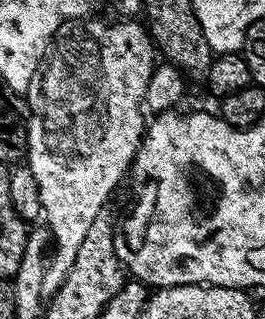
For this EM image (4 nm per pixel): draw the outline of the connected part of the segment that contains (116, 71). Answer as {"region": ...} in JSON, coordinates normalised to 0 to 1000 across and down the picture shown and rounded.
{"region":[[[449,56],[464,63],[442,66],[438,75],[415,75],[404,63],[343,60],[249,63],[211,94],[94,292],[94,348],[102,354],[102,483],[94,514],[98,524],[113,527],[125,558],[140,571],[158,687],[177,687],[177,702],[192,712],[192,771],[185,768],[185,799],[174,806],[155,900],[155,922],[166,934],[189,934],[215,922],[215,909],[230,897],[230,884],[245,884],[260,846],[275,846],[275,818],[291,812],[291,784],[306,771],[306,755],[321,749],[321,734],[336,734],[336,708],[351,708],[351,696],[366,680],[392,674],[400,652],[389,649],[400,646],[404,624],[419,614],[419,599],[460,564],[472,564],[472,542],[491,530],[494,508],[509,495],[509,473],[525,464],[528,439],[540,436],[547,411],[547,373],[540,376],[540,364],[547,367],[547,342],[540,335],[547,270],[562,270],[570,223],[581,219],[592,197],[592,154],[574,129],[570,107],[528,66],[521,75],[509,56]]]}

